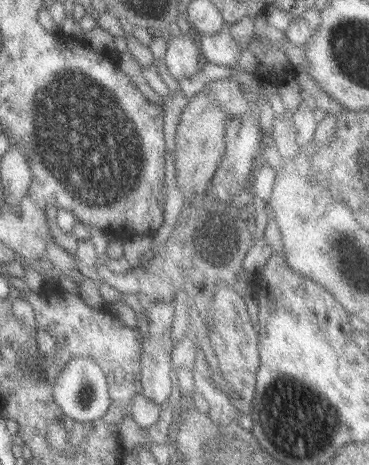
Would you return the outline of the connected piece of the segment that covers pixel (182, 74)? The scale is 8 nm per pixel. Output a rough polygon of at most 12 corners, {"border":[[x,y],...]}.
{"border":[[173,32],[162,63],[175,80],[198,72],[190,33]]}

